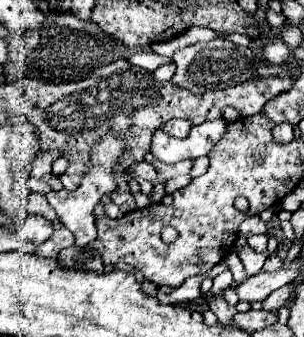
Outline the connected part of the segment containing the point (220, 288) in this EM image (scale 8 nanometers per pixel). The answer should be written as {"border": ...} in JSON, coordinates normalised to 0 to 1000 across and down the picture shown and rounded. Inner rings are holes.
{"border":[[[740,798],[734,810],[720,810],[720,816],[701,828],[694,864],[701,864],[701,869],[734,869],[760,840],[766,840],[766,810],[760,810],[753,798]]]}

